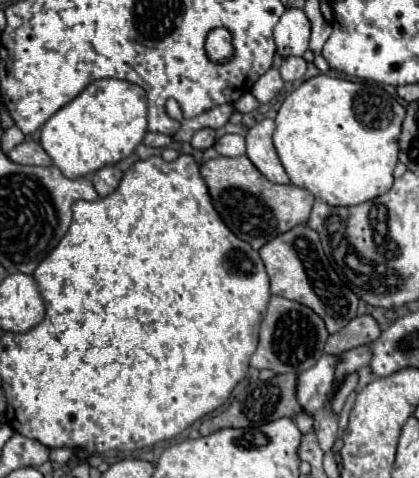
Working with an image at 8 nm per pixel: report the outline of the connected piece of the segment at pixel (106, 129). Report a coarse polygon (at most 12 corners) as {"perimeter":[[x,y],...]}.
{"perimeter":[[96,80],[42,126],[66,178],[134,152],[140,86]]}

